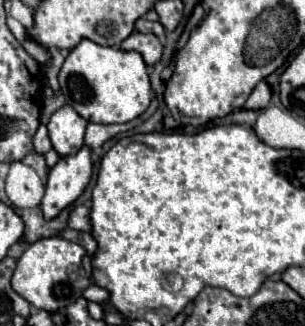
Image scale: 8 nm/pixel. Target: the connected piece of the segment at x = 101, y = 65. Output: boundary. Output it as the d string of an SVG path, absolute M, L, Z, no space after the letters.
M81 40L65 58L59 70L59 86L69 106L73 106L87 122L115 124L131 122L151 104L151 82L147 66L137 52L125 52L111 46Z

